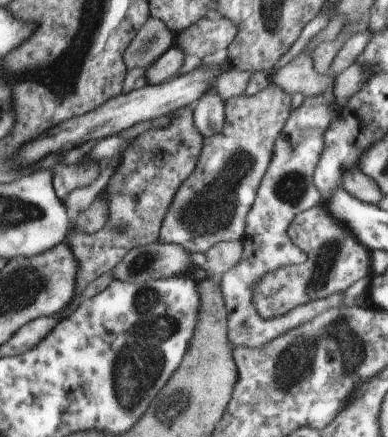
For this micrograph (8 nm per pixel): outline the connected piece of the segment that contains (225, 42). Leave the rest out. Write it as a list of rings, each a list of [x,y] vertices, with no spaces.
[[[224,17],[199,19],[193,25],[174,35],[174,46],[183,50],[183,55],[205,57],[231,45],[236,27]]]

